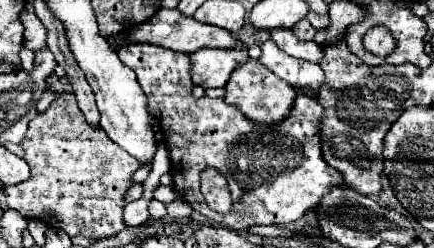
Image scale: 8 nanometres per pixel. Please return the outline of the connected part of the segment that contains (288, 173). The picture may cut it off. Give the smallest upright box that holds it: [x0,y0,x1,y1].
[118,43,342,231]

